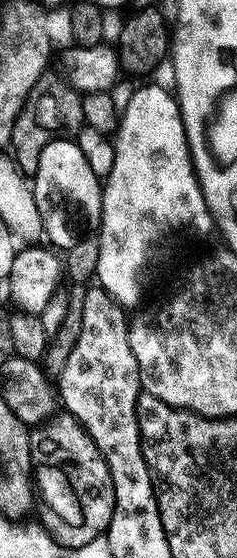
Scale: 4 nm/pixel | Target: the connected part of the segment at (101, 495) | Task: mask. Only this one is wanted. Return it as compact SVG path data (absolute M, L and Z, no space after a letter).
M61 411L49 417L40 428L34 428L29 434L29 442L33 457L54 464L65 463L70 467L70 476L73 476L74 485L77 485L81 493L82 504L85 505L86 516L89 516L92 526L99 533L108 530L115 507L115 491L107 463L85 428L70 413Z

